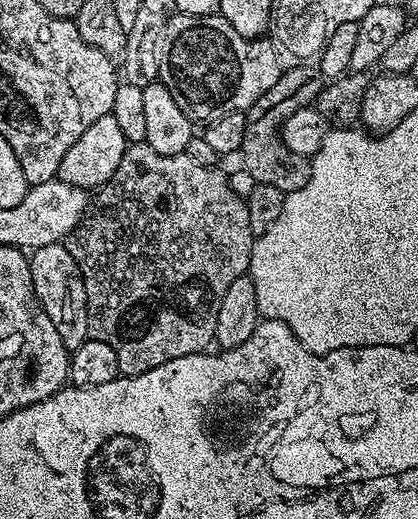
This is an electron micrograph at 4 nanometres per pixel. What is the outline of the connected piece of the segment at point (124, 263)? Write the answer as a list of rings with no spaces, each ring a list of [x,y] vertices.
[[[145,143],[128,144],[125,155],[121,155],[121,163],[117,166],[113,179],[106,181],[94,194],[93,208],[80,219],[75,230],[65,238],[69,255],[73,255],[73,259],[79,265],[85,287],[88,338],[109,343],[109,347],[113,347],[113,351],[117,354],[117,367],[124,377],[136,377],[145,371],[153,371],[153,367],[161,367],[161,363],[169,363],[169,359],[177,359],[181,355],[204,352],[214,342],[217,307],[221,307],[221,298],[225,296],[229,283],[244,276],[251,268],[251,249],[255,246],[255,238],[256,234],[252,233],[249,227],[246,200],[238,197],[233,191],[226,172],[223,174],[215,165],[201,167],[201,163],[193,163],[193,159],[189,159],[186,153],[157,155],[157,151],[153,151],[153,147]]]

